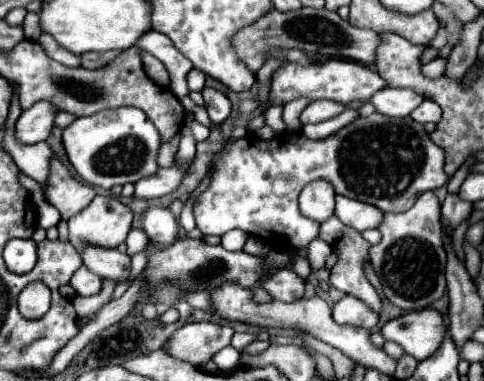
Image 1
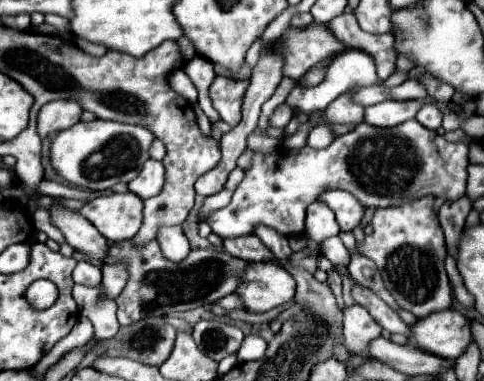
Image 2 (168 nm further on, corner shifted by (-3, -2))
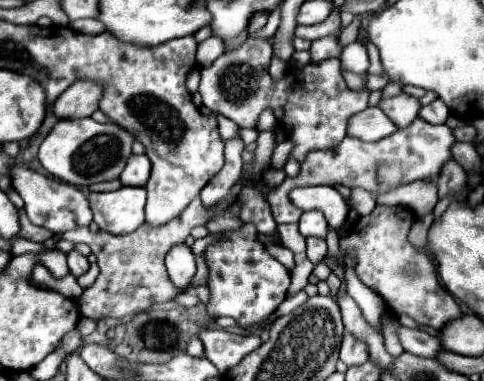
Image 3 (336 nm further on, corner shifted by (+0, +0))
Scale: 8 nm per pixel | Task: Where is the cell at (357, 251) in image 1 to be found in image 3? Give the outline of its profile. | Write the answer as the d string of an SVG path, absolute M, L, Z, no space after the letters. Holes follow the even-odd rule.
M392 317L392 323L396 325L396 335L398 335L404 351L418 355L418 357L434 357L438 351L442 351L438 337L432 337L420 329L408 329L408 327L400 325L400 321L396 317Z

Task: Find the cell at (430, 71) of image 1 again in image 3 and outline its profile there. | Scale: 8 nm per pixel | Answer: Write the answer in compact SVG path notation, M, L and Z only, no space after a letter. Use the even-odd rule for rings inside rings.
M400 93L394 97L382 97L378 107L392 119L398 123L398 127L410 125L420 111L420 101L408 93Z

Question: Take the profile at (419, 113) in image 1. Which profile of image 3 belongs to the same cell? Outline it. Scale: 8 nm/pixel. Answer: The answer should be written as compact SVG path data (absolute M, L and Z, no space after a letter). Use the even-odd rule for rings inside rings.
M436 99L434 103L430 103L428 107L420 107L420 113L418 113L424 121L428 121L428 123L432 123L432 125L442 125L442 123L446 123L446 119L448 119L448 115L450 115L450 109L440 101L440 99Z

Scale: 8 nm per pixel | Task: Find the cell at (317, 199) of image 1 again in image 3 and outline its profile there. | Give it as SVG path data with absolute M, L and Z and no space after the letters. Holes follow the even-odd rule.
M304 211L298 225L300 225L300 233L304 237L326 239L326 235L328 235L328 223L320 211Z

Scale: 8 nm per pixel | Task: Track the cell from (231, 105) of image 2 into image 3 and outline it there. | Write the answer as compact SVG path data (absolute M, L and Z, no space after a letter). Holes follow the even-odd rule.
M246 39L246 43L236 51L220 55L208 69L202 69L202 81L198 87L198 93L202 95L202 103L212 113L220 113L232 119L238 127L254 127L258 115L266 107L272 107L278 121L286 117L286 131L290 133L290 139L296 143L292 155L298 161L304 161L306 153L312 149L332 149L334 145L338 145L346 137L348 119L360 113L364 107L368 107L368 91L350 91L346 87L344 77L340 73L340 59L326 59L320 63L310 63L302 69L292 69L280 81L272 83L272 77L268 75L270 59L272 59L272 45L268 39Z

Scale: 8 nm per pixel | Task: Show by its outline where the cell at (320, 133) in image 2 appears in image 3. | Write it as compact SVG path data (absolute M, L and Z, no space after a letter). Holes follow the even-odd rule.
M290 139L278 143L278 147L276 147L274 153L272 153L272 167L274 167L274 169L282 169L282 167L284 167L286 157L292 153L292 147L294 147L294 143L292 143Z

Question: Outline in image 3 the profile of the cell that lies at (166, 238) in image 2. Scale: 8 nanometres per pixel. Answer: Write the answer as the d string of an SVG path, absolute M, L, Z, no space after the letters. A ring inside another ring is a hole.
M186 243L174 245L166 255L166 267L168 267L168 275L170 275L174 285L188 287L192 275L196 273L192 249Z

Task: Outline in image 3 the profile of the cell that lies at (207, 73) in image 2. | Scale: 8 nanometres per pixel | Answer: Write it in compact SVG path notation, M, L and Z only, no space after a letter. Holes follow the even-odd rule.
M216 115L216 119L218 119L218 129L220 129L220 135L222 135L224 141L238 135L238 127L236 127L234 121L228 121L228 119L222 117L222 115Z

